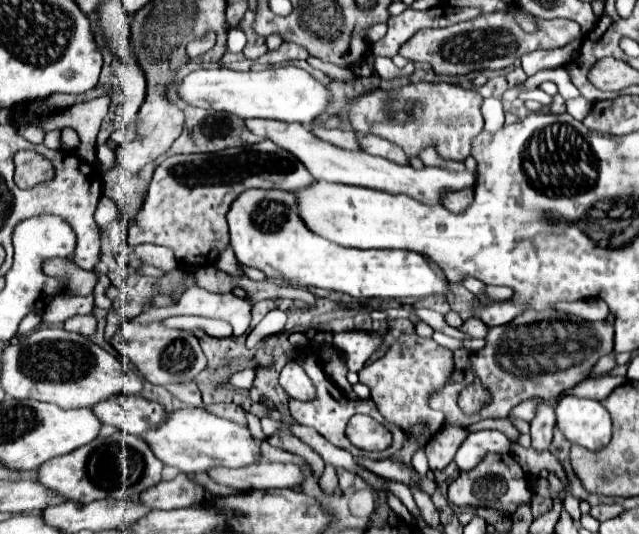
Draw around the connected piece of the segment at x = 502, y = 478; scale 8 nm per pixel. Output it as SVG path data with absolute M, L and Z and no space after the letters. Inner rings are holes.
M487 453L471 471L461 471L461 475L449 485L447 497L459 507L491 507L505 515L513 515L521 505L531 503L533 489L529 487L529 477L511 453Z

